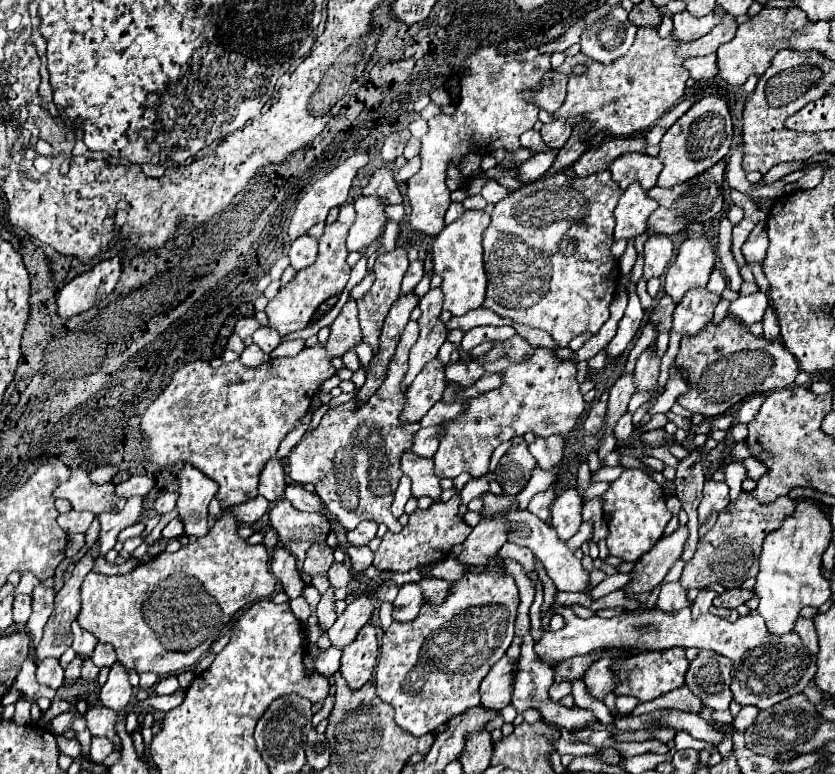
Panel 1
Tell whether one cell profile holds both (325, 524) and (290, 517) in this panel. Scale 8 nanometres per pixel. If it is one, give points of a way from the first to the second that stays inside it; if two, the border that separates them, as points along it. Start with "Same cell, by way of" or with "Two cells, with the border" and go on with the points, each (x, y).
Same cell, by way of (307, 519)

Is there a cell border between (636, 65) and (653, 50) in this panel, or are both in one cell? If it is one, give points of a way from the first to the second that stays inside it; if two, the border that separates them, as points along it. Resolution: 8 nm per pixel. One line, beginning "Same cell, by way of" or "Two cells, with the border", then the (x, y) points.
Same cell, by way of (647, 59)

